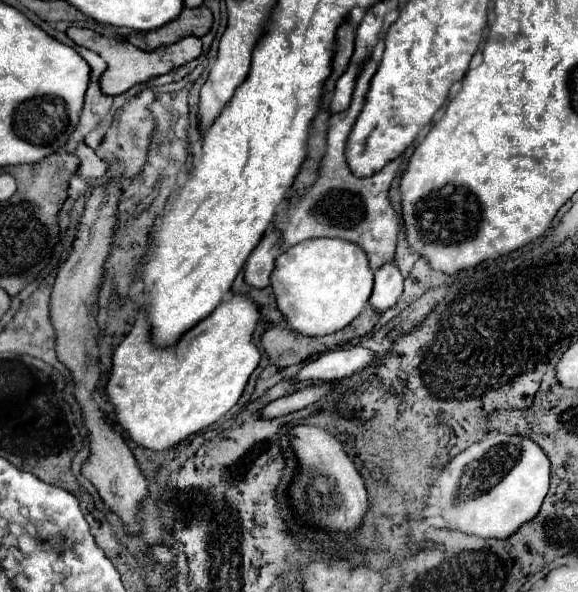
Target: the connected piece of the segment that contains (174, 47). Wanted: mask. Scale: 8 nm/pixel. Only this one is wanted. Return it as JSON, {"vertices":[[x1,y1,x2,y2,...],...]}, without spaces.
{"vertices":[[67,28,67,36,77,44,77,46,85,46,93,52,97,52,105,62,107,62,107,68,105,72,101,74,101,92,107,94,107,96,119,96,123,92,127,92,133,84,139,84,139,82,147,82,151,76,157,76,157,74,165,74,185,62,191,62,195,60,199,54,201,54,201,40,197,36,187,36,175,44,169,44,169,46,161,46,153,52,145,52,145,50,139,50,135,48,133,44,125,42,125,40,111,40,111,38,105,38,93,30,85,30,85,28]]}

